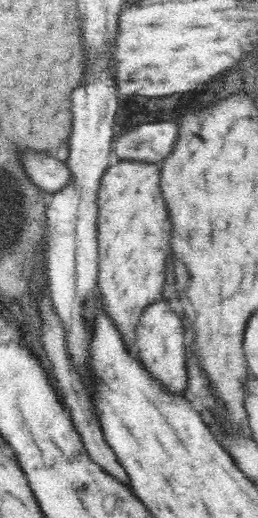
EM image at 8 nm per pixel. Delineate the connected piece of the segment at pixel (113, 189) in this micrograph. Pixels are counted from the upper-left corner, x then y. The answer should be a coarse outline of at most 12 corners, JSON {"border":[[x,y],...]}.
{"border":[[123,158],[98,196],[98,285],[139,353],[164,299],[172,223],[156,162]]}

